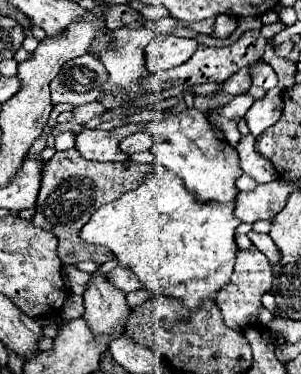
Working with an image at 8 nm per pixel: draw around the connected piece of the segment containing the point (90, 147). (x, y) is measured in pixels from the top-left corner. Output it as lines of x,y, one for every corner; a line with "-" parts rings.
131,122
113,130
83,130
75,136
75,150
89,160
99,162
125,162
129,160
129,154
121,152
119,140
123,140
129,134
145,130
147,124

